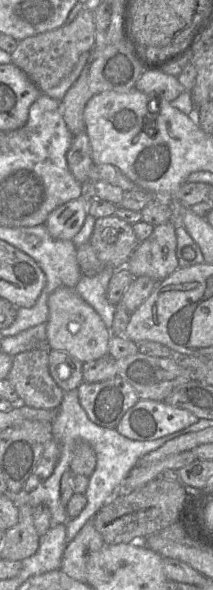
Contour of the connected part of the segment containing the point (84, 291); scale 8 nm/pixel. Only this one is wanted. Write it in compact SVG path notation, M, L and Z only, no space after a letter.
M106 266L93 277L82 275L74 289L100 315L106 327L111 330L115 315L115 305L107 298L107 288L115 268Z

